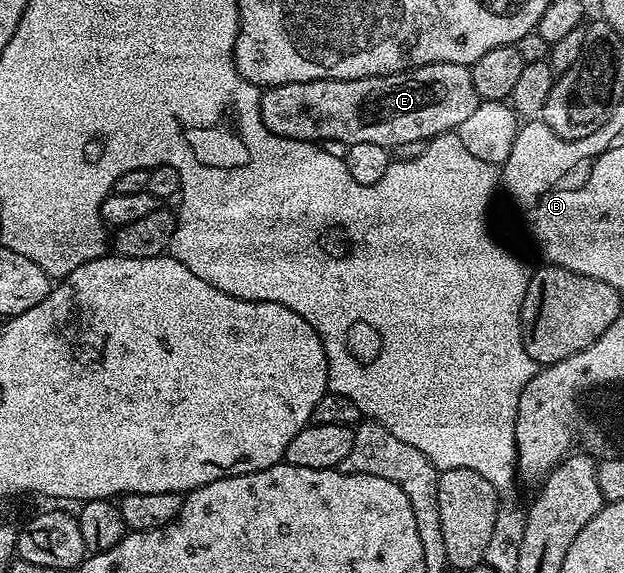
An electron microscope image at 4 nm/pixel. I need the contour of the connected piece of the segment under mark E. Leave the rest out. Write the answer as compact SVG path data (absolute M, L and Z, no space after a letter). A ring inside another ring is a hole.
M433 63L432 65L418 65L415 69L409 69L401 73L386 73L380 77L362 77L361 79L325 79L324 81L287 81L284 85L272 85L262 90L259 99L261 119L269 131L273 131L282 137L297 139L298 141L310 141L312 143L331 143L327 141L340 141L343 147L356 145L357 143L377 143L394 147L394 145L415 145L426 143L434 137L440 137L443 133L455 131L459 124L464 122L473 111L477 110L481 98L477 95L477 87L473 87L471 70L468 66L457 63Z

